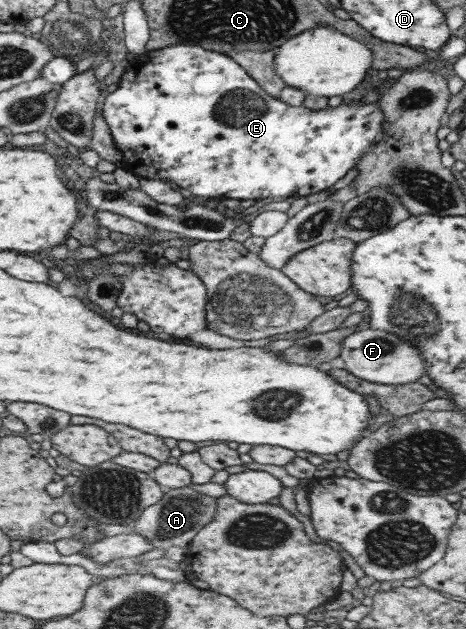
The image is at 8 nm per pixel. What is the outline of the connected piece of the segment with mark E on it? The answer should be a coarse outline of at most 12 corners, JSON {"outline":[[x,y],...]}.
{"outline":[[227,54],[132,60],[101,114],[130,172],[227,205],[327,190],[387,133]]}

